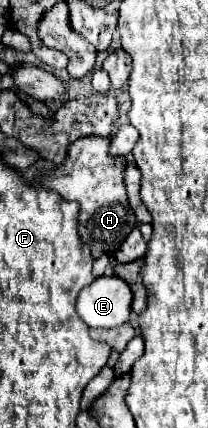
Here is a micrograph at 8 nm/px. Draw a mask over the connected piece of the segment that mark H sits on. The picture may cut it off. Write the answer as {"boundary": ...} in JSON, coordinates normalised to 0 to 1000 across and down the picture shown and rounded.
{"boundary":[[[399,320],[361,329],[332,348],[332,367],[303,390],[216,404],[197,432],[274,446],[322,470],[370,470],[389,479],[380,498],[380,544],[457,600],[495,591],[543,591],[601,563],[601,554],[659,530],[649,498],[611,465],[601,442],[601,367],[524,362],[524,320]]]}

